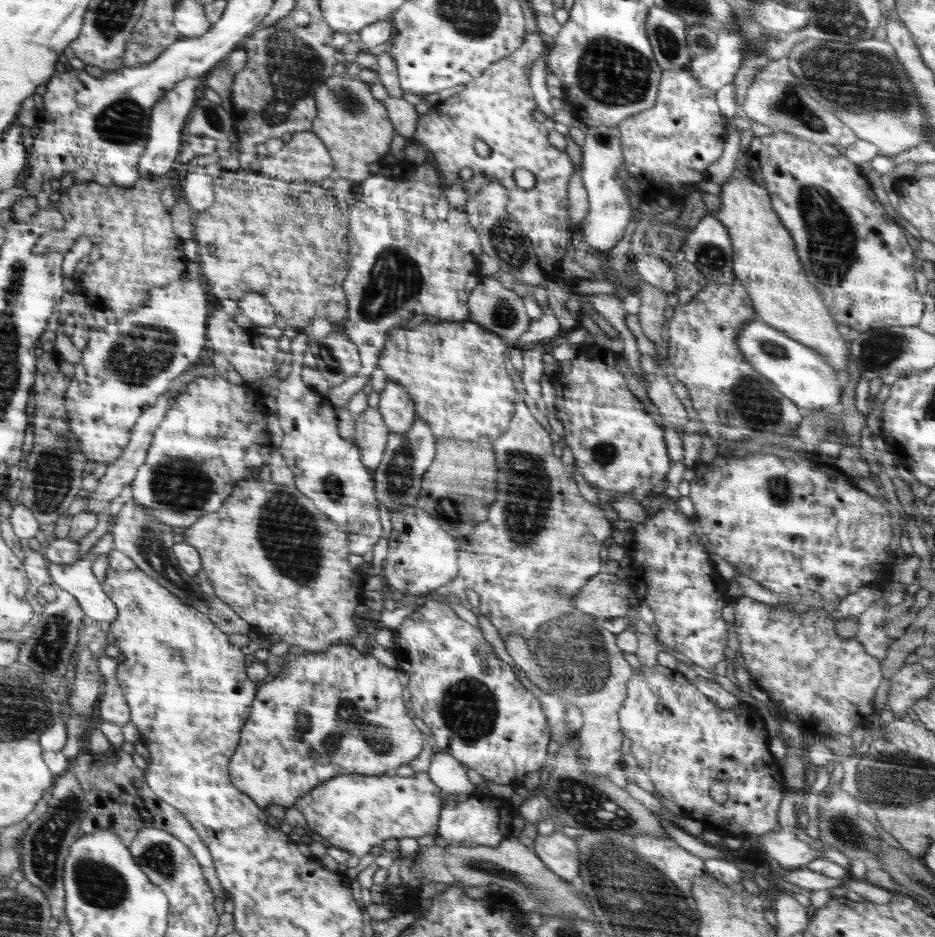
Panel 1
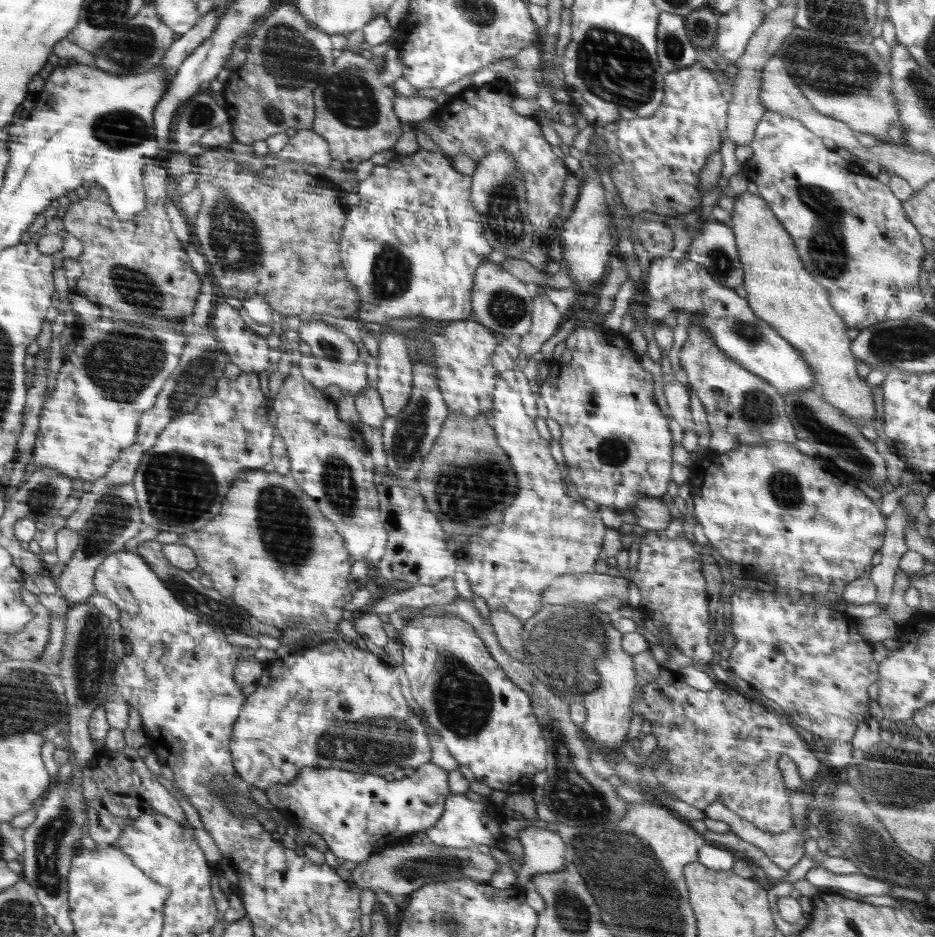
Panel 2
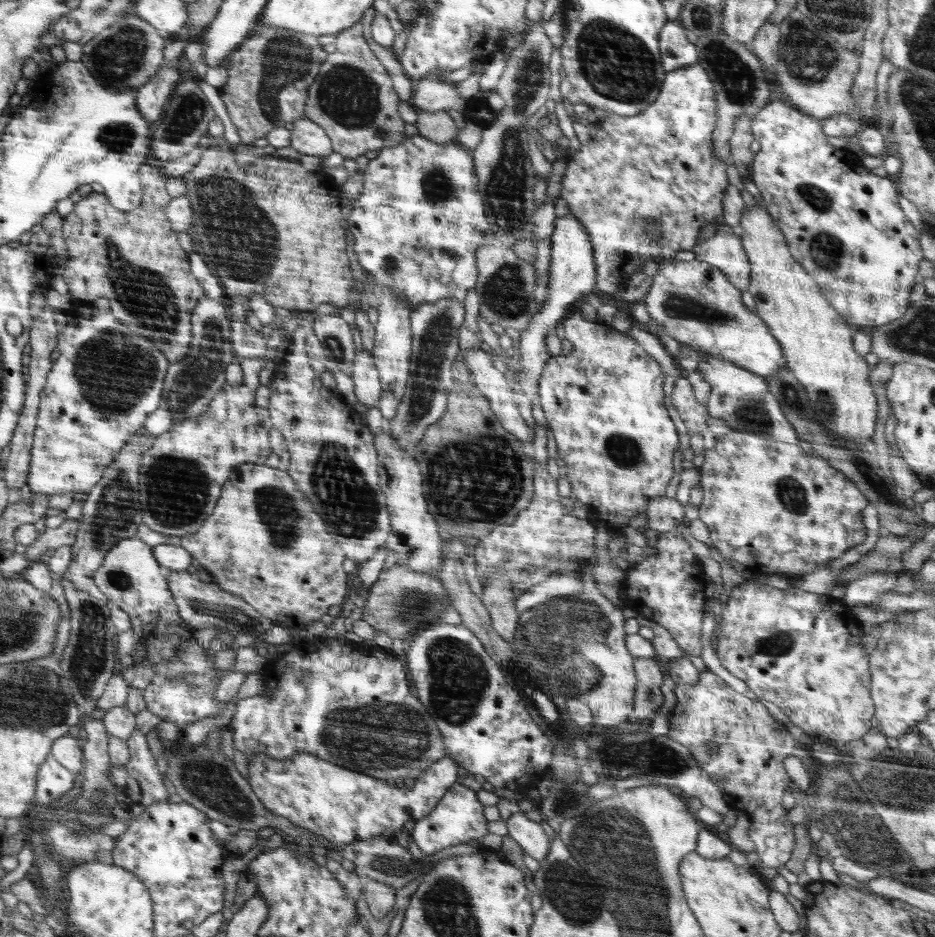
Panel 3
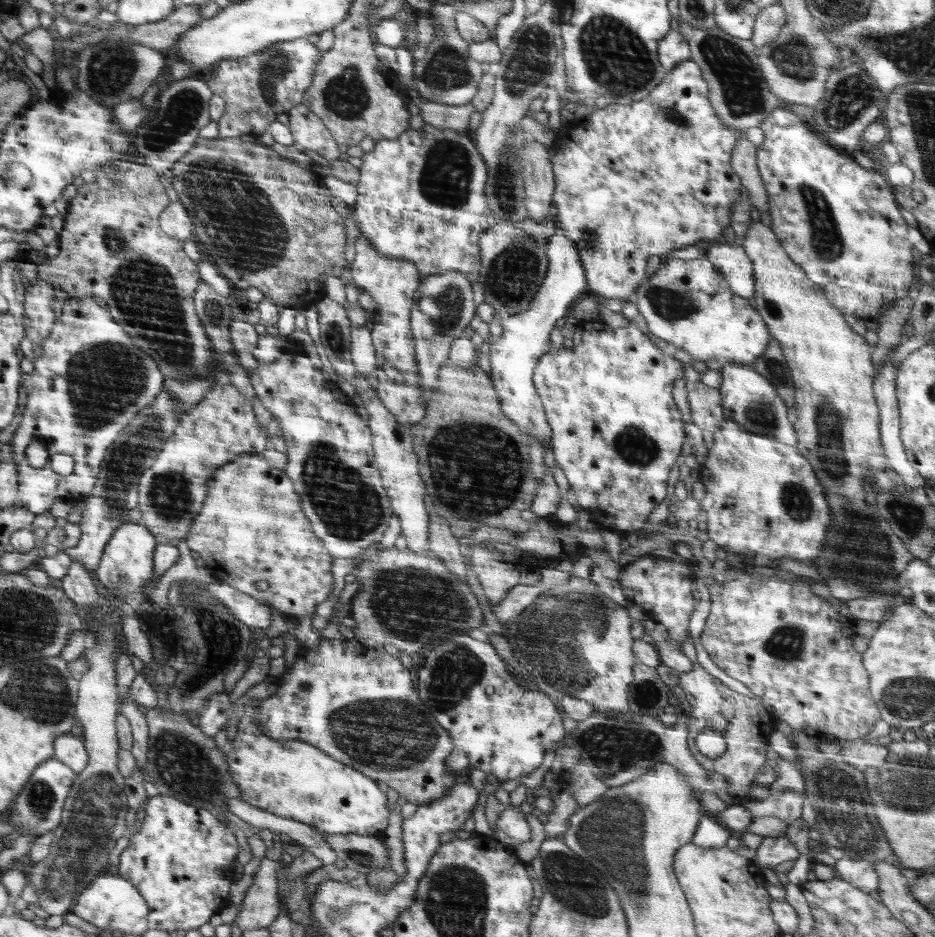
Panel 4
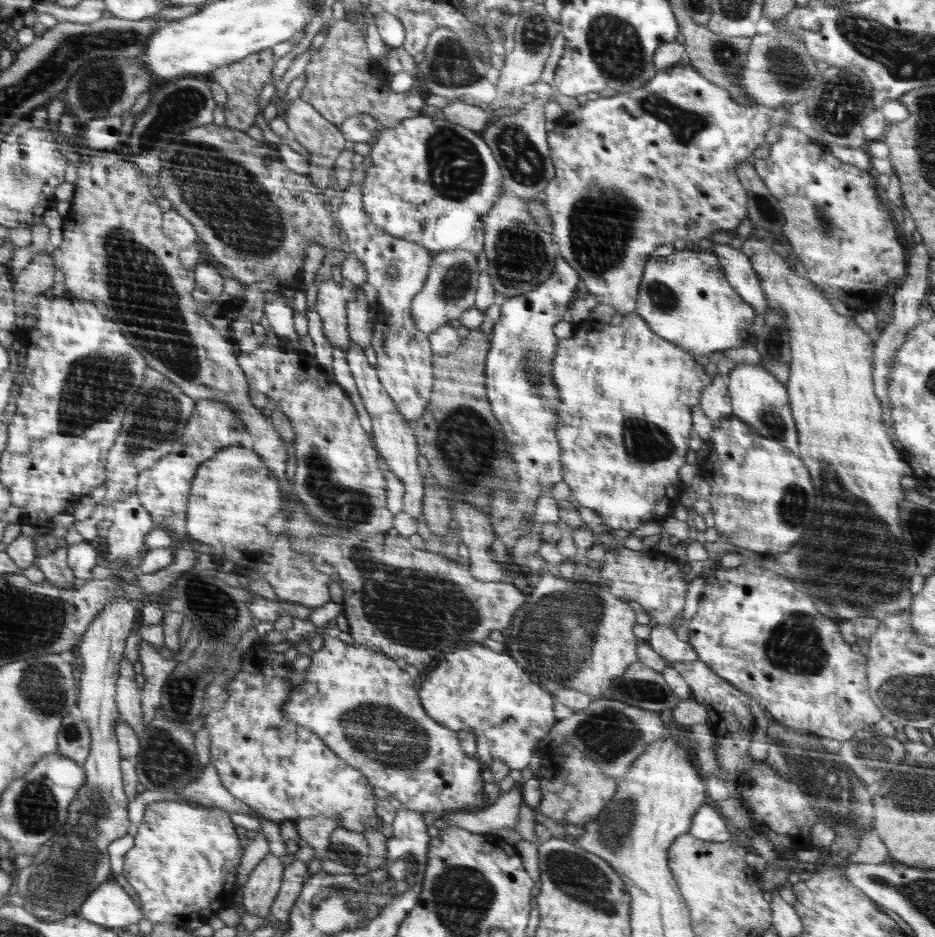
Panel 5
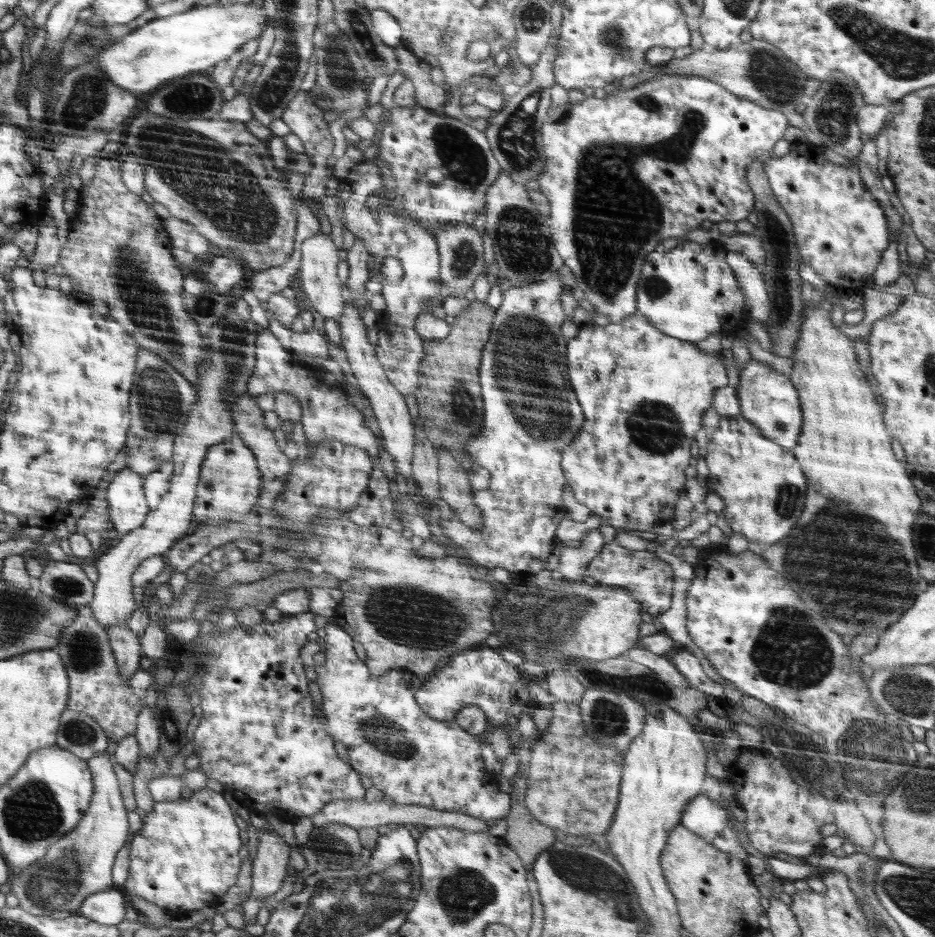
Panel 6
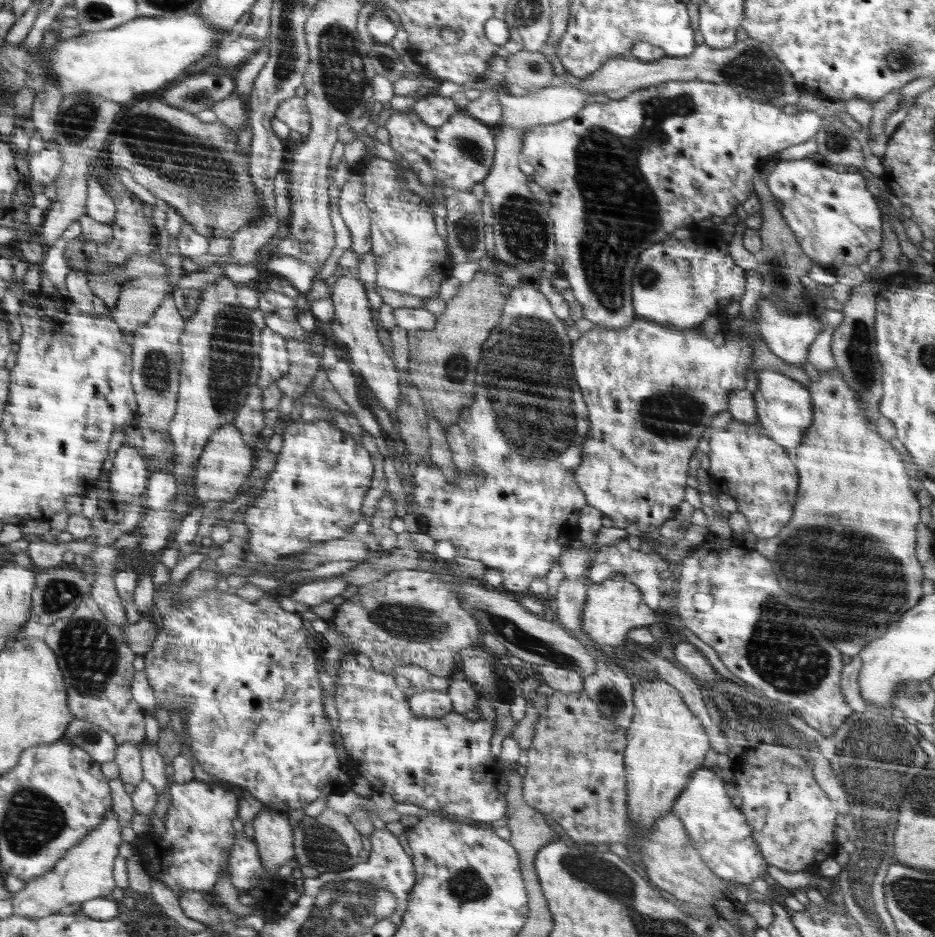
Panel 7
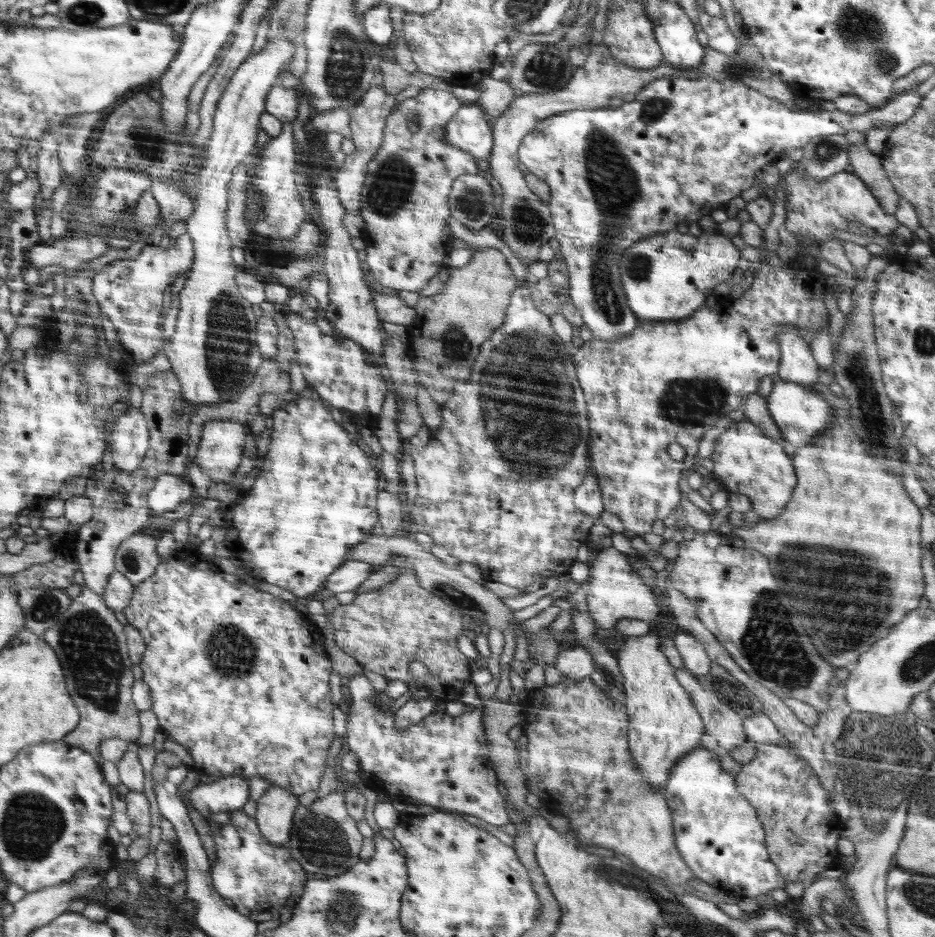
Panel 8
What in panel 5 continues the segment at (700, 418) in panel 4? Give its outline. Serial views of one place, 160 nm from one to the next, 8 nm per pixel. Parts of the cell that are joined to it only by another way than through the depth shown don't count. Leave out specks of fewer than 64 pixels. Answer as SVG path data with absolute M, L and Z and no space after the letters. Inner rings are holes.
M715 376L712 382L701 392L698 405L707 414L714 428L722 419L732 416L731 398L727 389L726 379Z

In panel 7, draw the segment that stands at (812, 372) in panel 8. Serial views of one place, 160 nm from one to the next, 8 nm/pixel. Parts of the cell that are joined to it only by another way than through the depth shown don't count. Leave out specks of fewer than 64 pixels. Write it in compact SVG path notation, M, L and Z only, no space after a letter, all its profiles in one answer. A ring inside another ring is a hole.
M763 295L758 301L756 317L758 318L758 335L765 340L770 352L773 352L788 363L808 368L807 354L809 353L810 345L825 329L825 325L814 314L808 311L803 311L798 315L785 314Z

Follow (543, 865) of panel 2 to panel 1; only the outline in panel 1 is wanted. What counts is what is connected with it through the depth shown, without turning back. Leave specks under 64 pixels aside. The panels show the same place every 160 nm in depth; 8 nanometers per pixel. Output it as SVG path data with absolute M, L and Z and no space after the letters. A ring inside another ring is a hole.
M562 831L538 835L534 841L535 855L559 877L578 883L580 872L579 850L575 840Z

